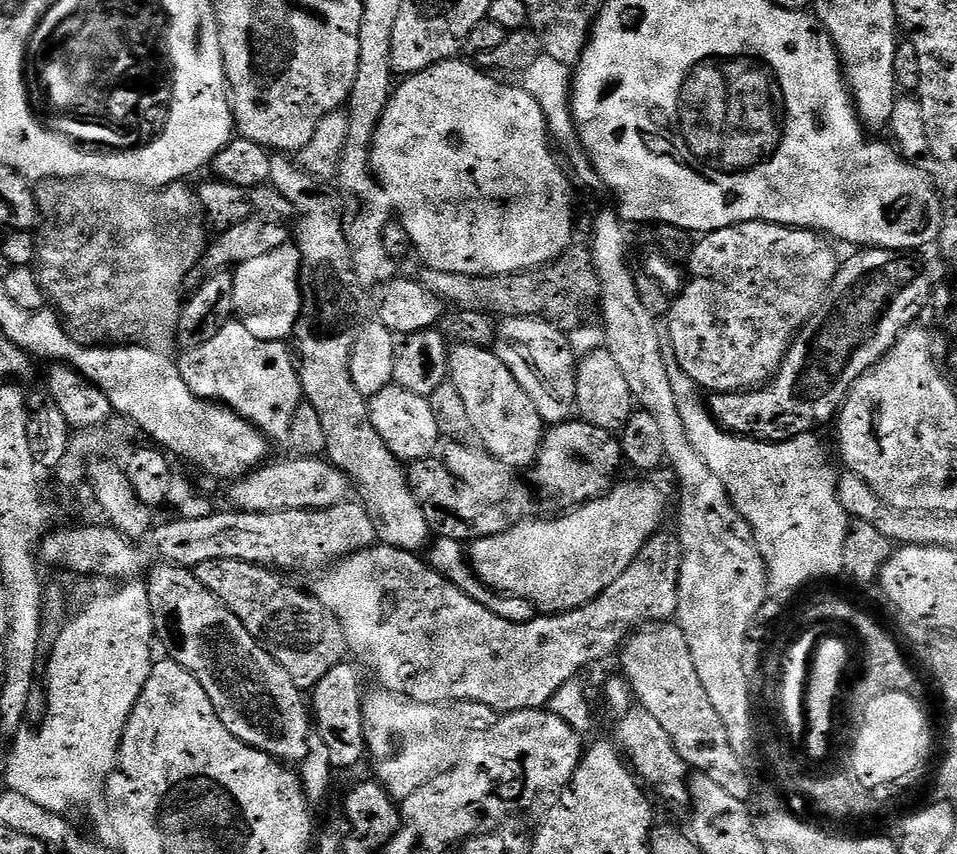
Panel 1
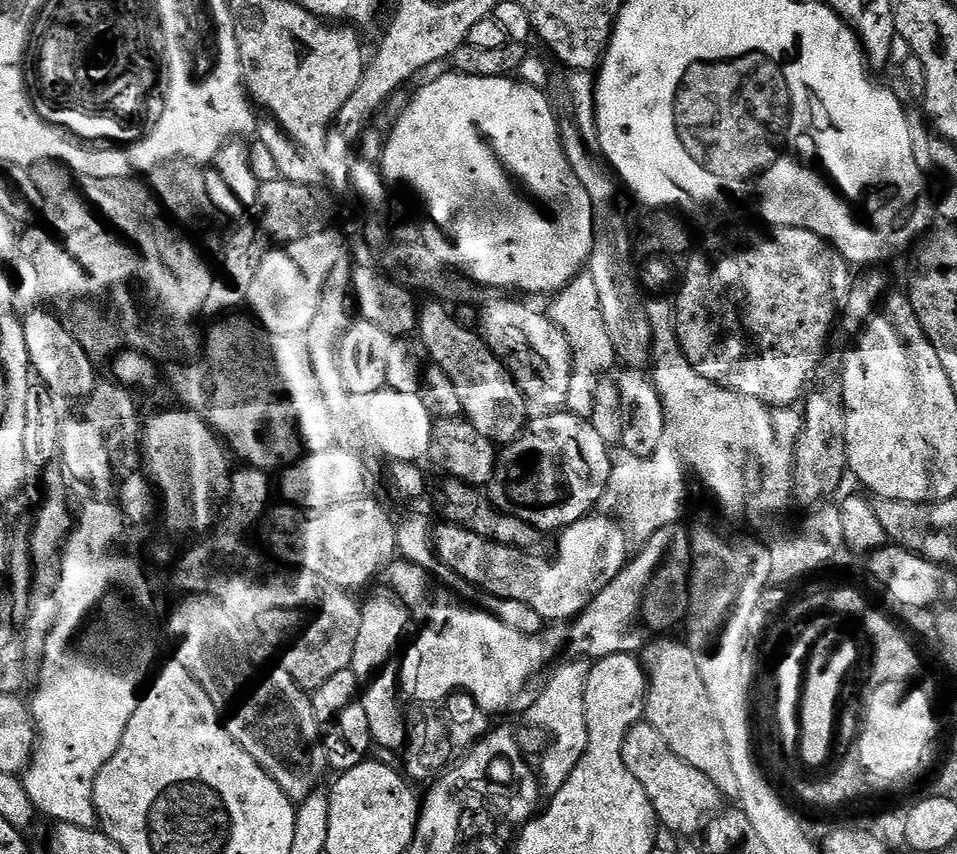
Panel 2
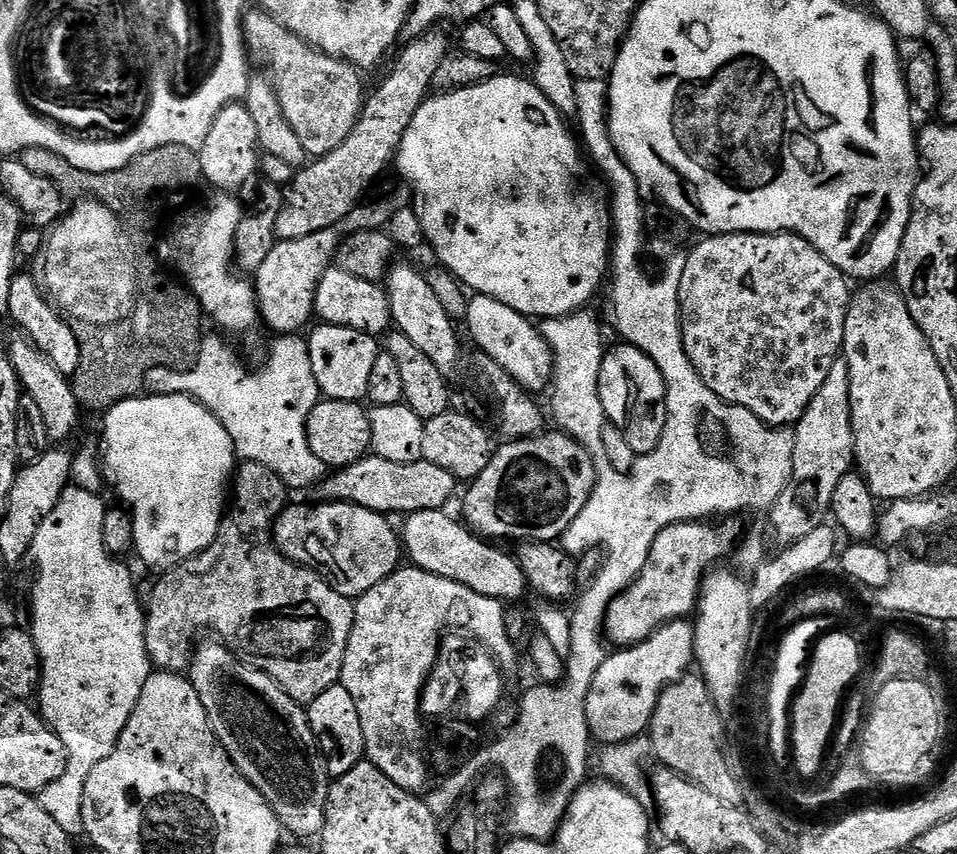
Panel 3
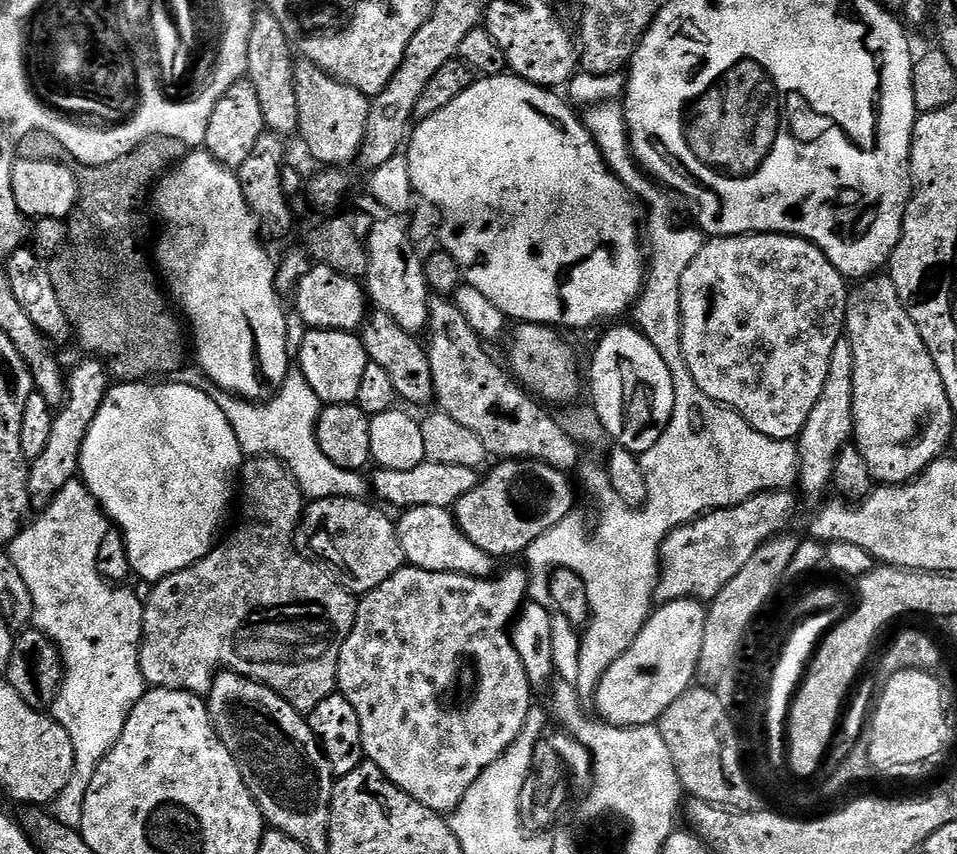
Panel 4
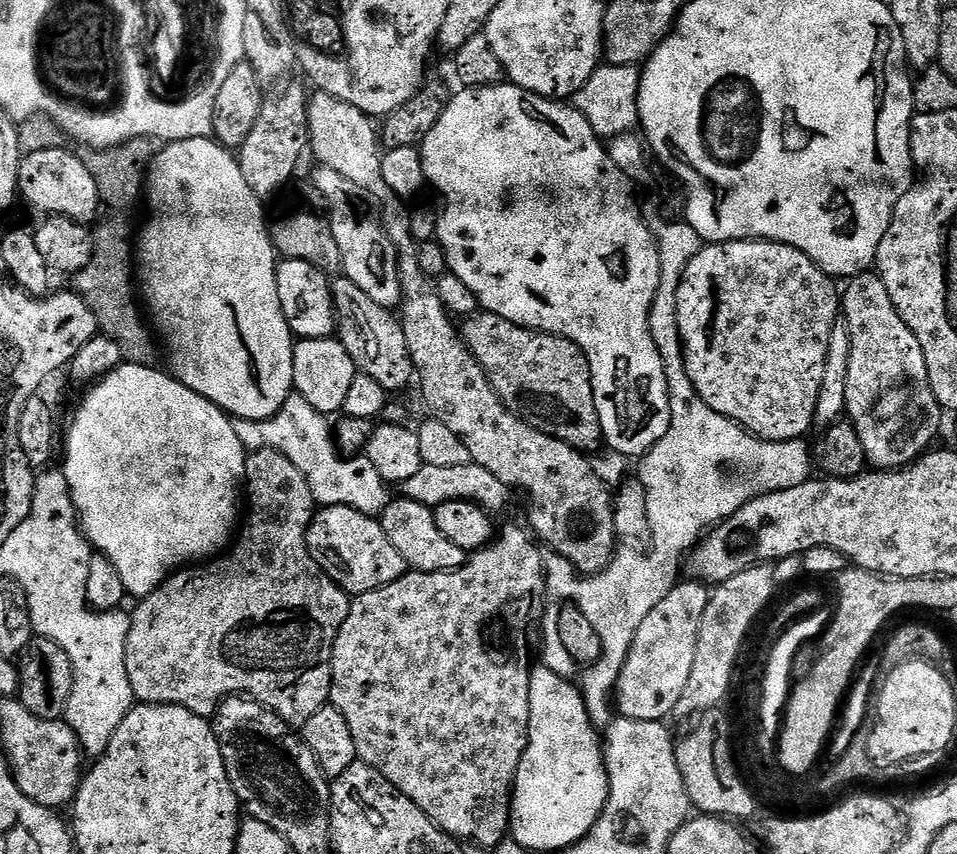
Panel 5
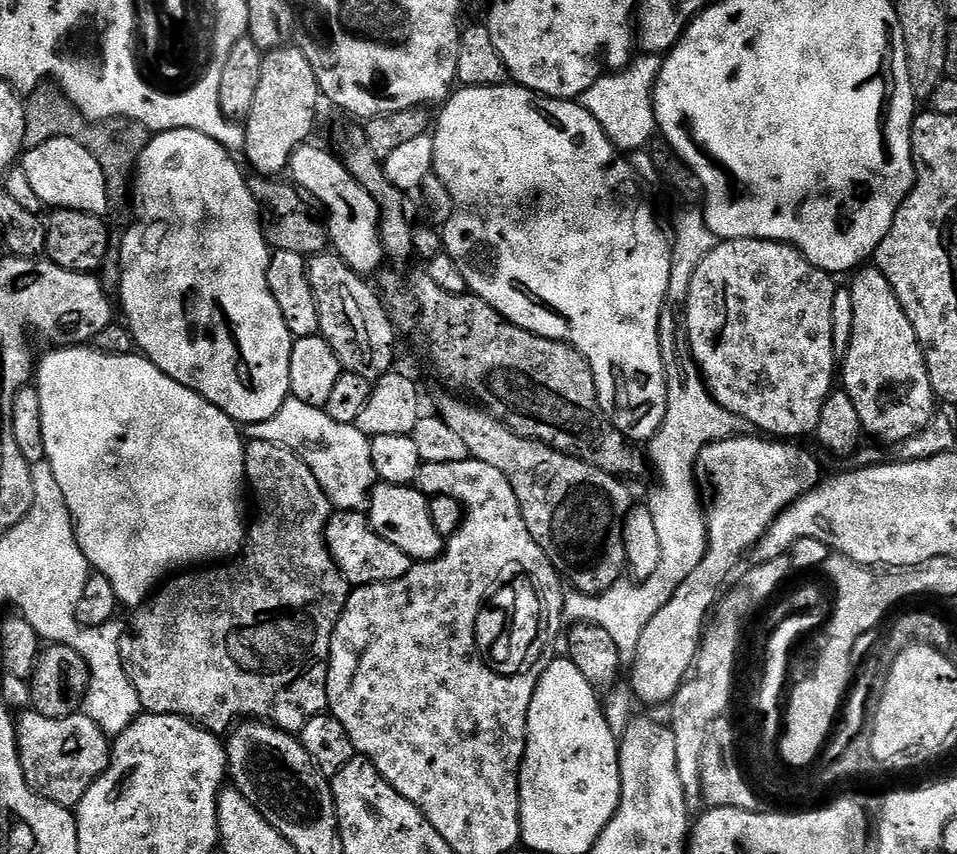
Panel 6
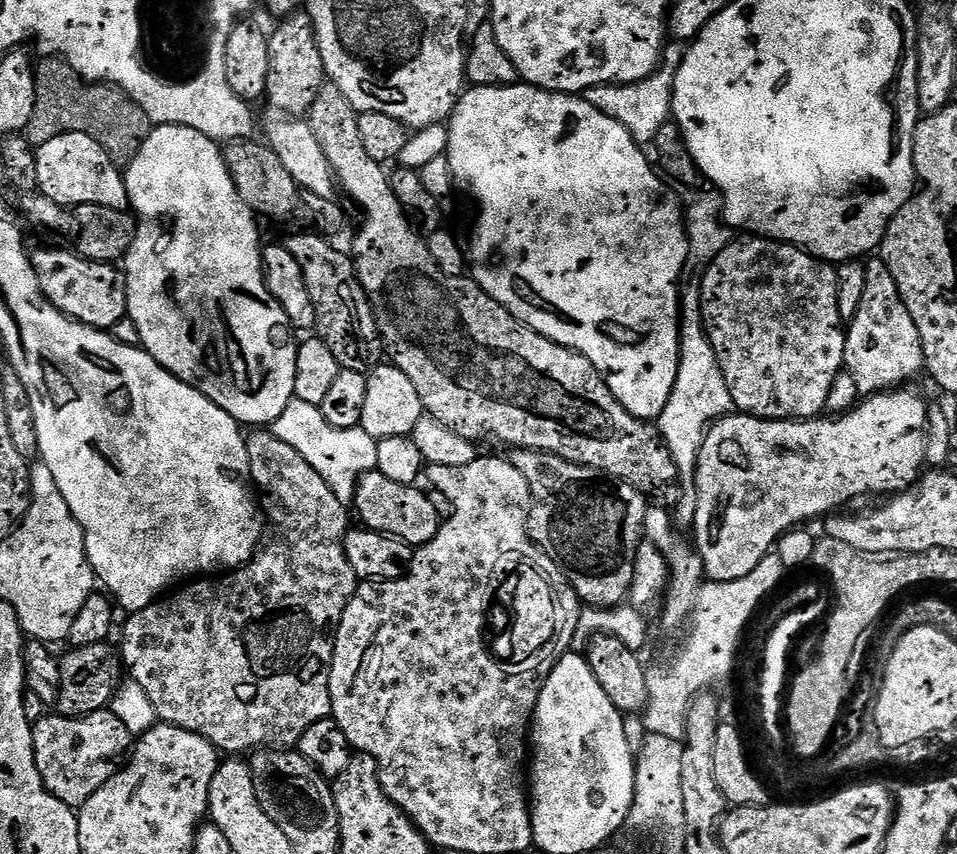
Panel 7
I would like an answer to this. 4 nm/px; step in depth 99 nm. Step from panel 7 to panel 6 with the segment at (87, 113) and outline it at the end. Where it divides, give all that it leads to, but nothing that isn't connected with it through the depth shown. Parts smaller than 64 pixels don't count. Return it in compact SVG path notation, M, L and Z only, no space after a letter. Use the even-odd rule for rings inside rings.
M52 82L37 85L31 91L25 108L27 110L26 138L24 139L26 150L42 146L52 138L71 138L74 142L86 146L86 150L98 158L99 166L106 175L108 189L112 192L125 188L126 180L129 181L135 173L142 150L149 146L154 135L149 125L124 117L97 122L89 121L68 100L63 89Z

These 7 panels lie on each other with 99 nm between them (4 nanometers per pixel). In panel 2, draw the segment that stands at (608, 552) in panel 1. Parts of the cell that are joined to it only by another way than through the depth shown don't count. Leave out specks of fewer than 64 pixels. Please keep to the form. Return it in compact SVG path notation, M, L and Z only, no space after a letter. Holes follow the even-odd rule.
M589 514L559 533L560 541L554 544L556 557L552 561L548 561L544 556L531 556L529 552L520 552L516 548L496 544L492 540L483 540L470 530L445 523L439 525L437 532L435 529L434 551L449 573L457 572L466 583L481 588L481 593L503 600L522 602L530 606L530 610L534 610L534 614L541 616L545 622L571 622L586 610L586 606L590 606L590 602L594 602L598 594L602 594L602 590L606 590L606 586L610 586L610 582L614 582L614 578L618 578L618 574L630 559L628 533L615 519L604 514L596 515Z

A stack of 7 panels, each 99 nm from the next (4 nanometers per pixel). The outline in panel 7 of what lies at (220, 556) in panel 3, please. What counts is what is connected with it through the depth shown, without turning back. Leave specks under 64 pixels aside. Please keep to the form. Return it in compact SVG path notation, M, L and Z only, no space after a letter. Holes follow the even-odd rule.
M271 430L253 432L256 433L247 437L252 483L262 497L262 508L266 513L266 531L263 533L262 543L256 549L255 556L242 568L221 575L219 578L197 579L195 582L189 583L192 584L189 588L181 587L176 590L181 590L181 592L173 591L150 606L131 613L124 624L124 637L121 638L120 644L118 643L118 655L127 675L138 686L142 686L142 690L146 690L150 702L154 702L157 717L165 724L172 724L175 728L182 730L190 730L194 734L206 738L224 754L244 754L240 752L252 754L257 750L295 749L300 743L302 734L306 734L306 730L310 730L310 726L314 726L314 722L322 722L331 717L332 703L328 683L330 682L332 655L336 645L336 627L339 626L342 614L346 610L350 598L354 598L358 587L358 577L354 566L350 566L350 562L346 558L346 546L344 545L344 539L347 538L350 531L349 509L340 501L338 494L334 494L334 490L330 490L330 486L326 486L322 474L318 474L318 470L314 470L314 466L310 466L310 462L306 462L306 458L302 458L302 454L298 454L298 450L294 450L294 446L286 446L286 442L282 442L282 438L275 436Z

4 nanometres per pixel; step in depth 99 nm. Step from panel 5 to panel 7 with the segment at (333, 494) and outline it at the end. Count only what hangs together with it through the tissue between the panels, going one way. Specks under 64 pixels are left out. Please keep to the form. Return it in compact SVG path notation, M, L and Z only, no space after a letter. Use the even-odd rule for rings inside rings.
M293 398L286 410L282 410L280 417L272 423L270 430L275 436L282 438L286 446L294 446L294 450L298 450L298 454L302 454L302 458L306 458L306 462L310 462L310 466L314 466L318 474L322 474L326 486L330 486L330 490L334 490L334 494L338 494L338 498L346 506L355 501L356 487L360 485L361 478L368 472L376 471L378 441L361 427L330 426L320 407L310 402Z

